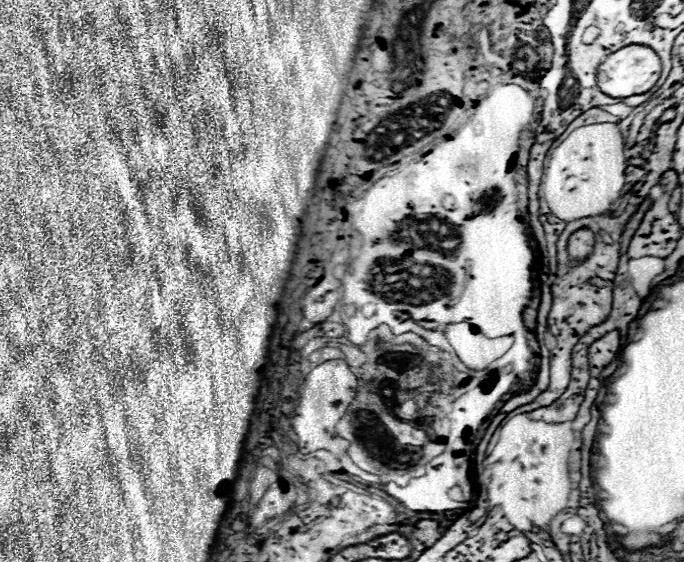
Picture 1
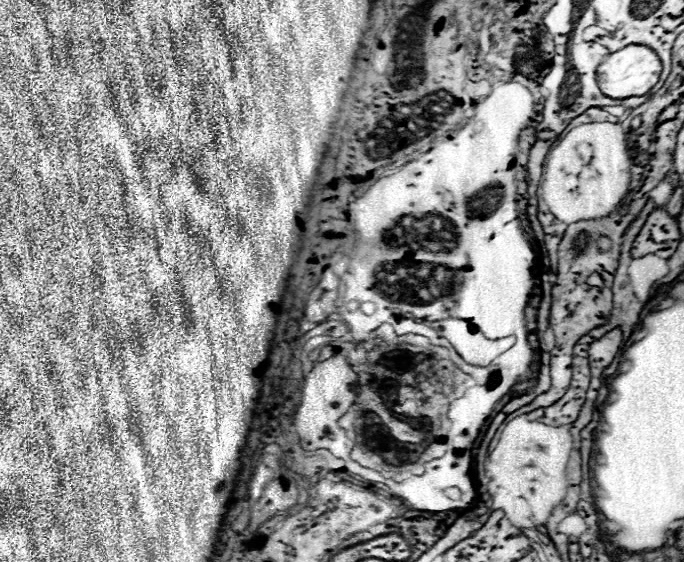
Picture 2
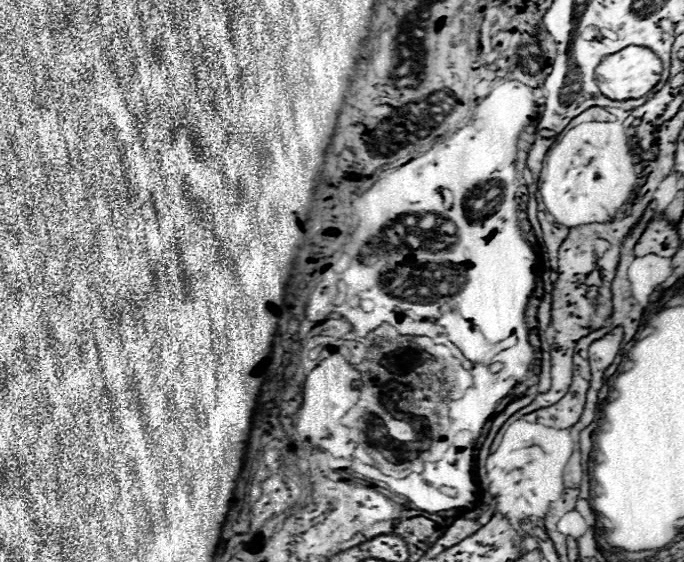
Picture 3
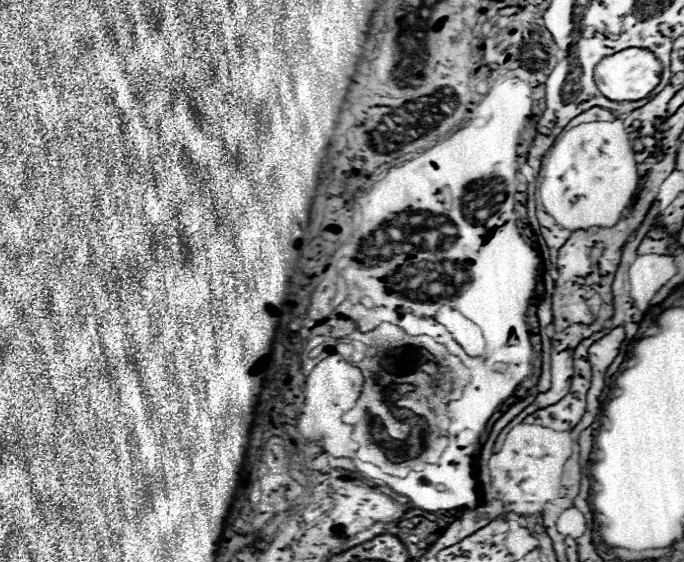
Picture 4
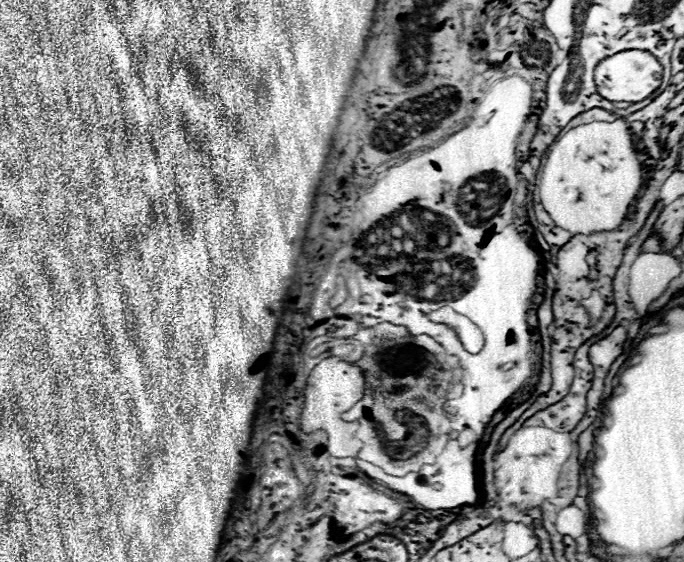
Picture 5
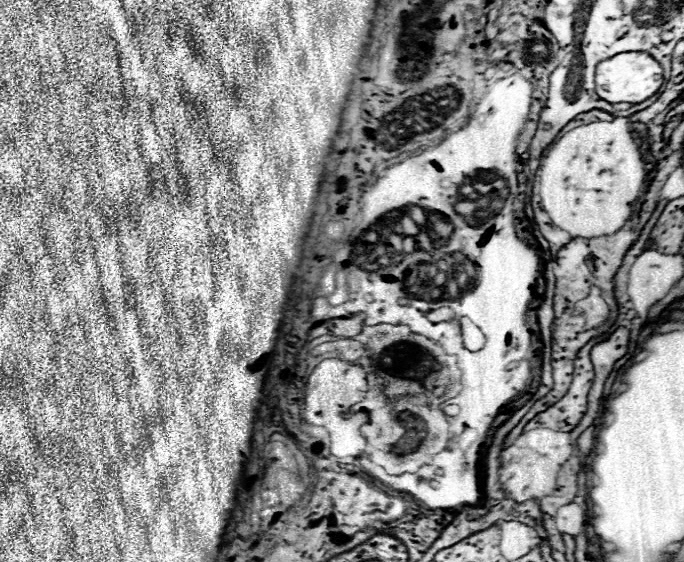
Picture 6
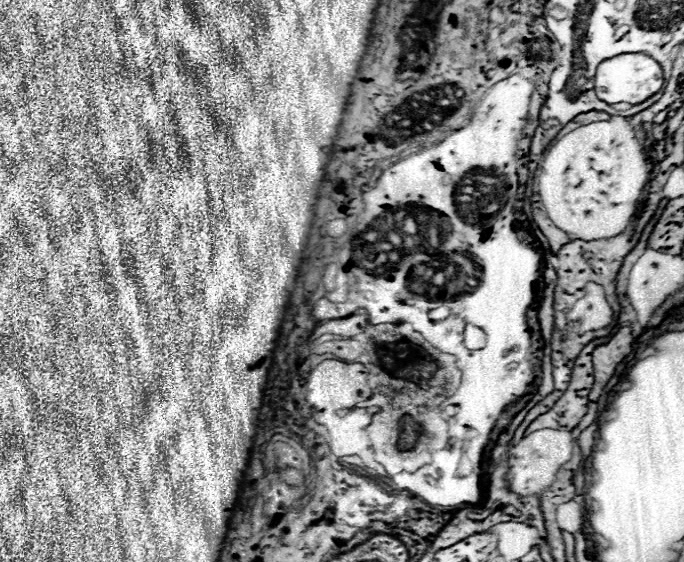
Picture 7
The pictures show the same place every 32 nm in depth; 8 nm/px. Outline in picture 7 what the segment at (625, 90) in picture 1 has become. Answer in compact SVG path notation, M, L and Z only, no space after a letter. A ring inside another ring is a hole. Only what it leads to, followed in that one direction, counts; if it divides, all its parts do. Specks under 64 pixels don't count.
M630 52L630 54L618 54L614 58L600 62L596 68L594 84L596 84L594 86L596 96L608 104L618 104L618 102L640 104L662 88L664 76L662 76L660 64L654 58L650 58L648 54L642 54L642 52L634 52L634 54Z

